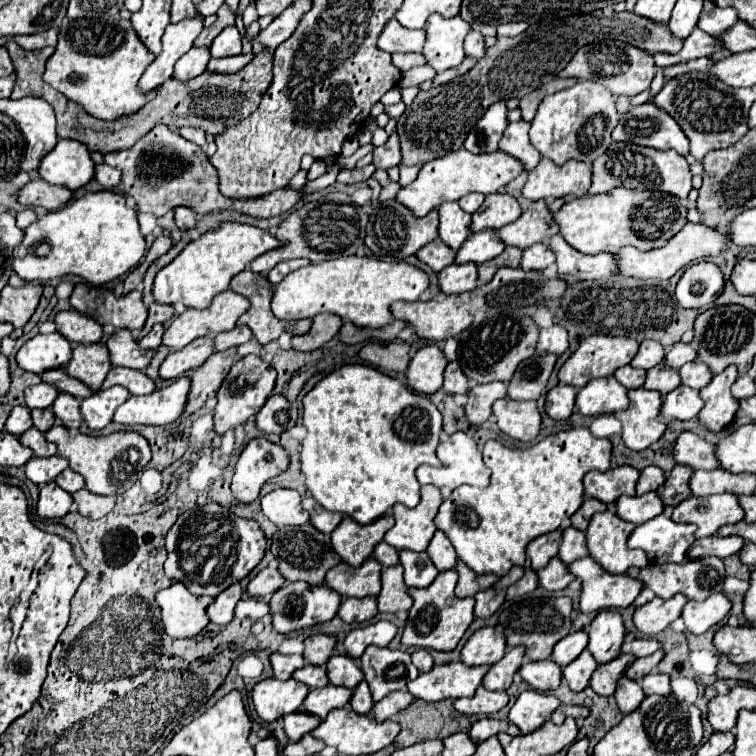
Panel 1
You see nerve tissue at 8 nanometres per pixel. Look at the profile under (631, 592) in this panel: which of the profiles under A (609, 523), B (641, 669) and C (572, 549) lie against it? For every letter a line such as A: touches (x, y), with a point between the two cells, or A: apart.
A: touches (603, 568)
B: apart
C: touches (577, 558)

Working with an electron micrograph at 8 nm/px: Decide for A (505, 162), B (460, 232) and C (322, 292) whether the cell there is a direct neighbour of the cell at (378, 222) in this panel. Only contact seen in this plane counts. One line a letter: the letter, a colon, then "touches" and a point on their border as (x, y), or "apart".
A: touches (411, 209)
B: touches (438, 222)
C: touches (387, 260)

